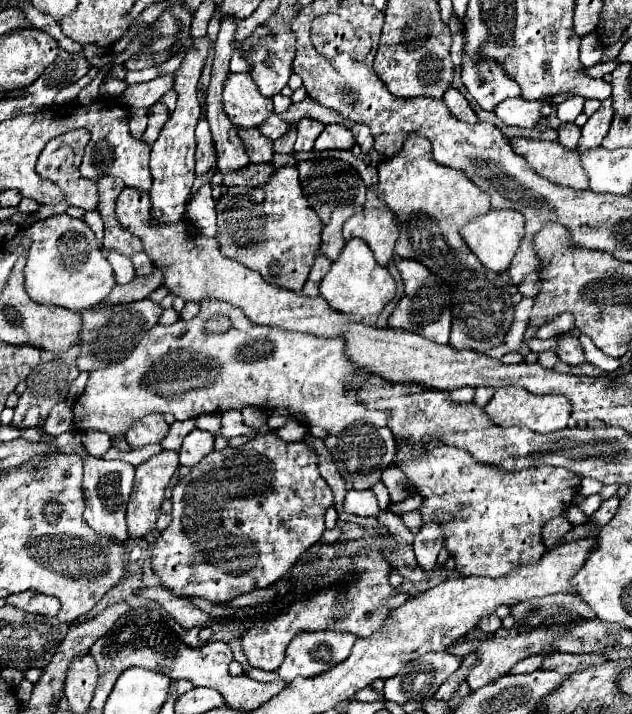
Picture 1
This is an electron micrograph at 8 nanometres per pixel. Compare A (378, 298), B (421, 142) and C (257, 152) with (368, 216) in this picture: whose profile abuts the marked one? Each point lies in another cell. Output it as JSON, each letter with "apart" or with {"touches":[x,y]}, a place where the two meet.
{"A":{"touches":[369,248]},"B":{"touches":[399,228]},"C":"apart"}

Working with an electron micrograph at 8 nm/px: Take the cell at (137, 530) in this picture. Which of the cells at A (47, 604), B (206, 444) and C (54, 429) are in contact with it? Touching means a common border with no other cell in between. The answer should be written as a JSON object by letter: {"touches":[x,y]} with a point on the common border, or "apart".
{"A":"apart","B":{"touches":[178,460]},"C":"apart"}

